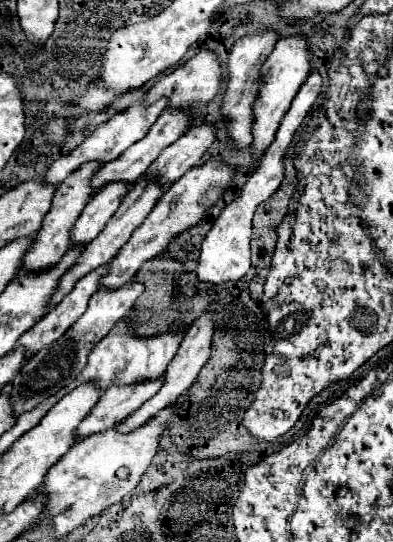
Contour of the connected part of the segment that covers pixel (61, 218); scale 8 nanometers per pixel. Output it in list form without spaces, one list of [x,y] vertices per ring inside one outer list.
[[[86,162],[80,168],[76,168],[62,184],[56,186],[52,208],[46,214],[46,218],[42,222],[42,228],[38,230],[38,234],[34,238],[34,246],[24,256],[22,272],[28,272],[30,268],[50,268],[50,264],[54,264],[54,260],[58,260],[58,256],[62,256],[62,252],[66,252],[66,248],[70,248],[70,232],[72,232],[76,220],[80,218],[82,210],[90,202],[92,194],[94,194],[92,178],[100,168],[102,168],[102,162]]]

